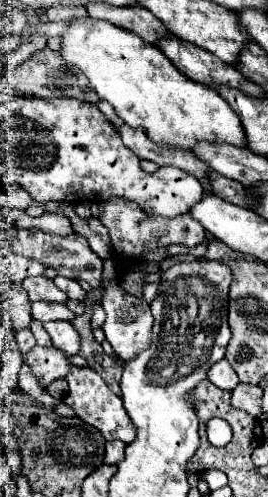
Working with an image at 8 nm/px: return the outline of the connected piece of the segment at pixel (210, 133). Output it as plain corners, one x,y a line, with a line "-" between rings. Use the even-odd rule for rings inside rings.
86,18
70,20
62,40
62,58
86,74
96,94
110,102
128,126
146,130
154,142
186,150
194,150
198,142
226,142
246,148
240,118
228,102
212,88
186,78
156,46
144,44
136,34
110,22

